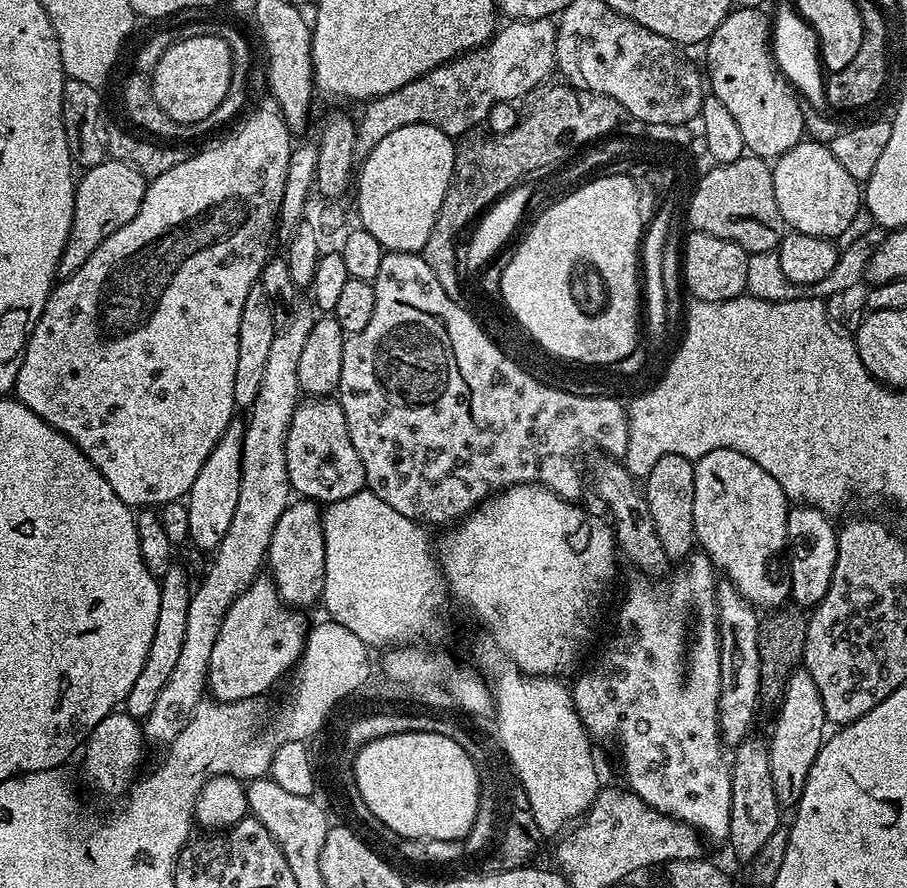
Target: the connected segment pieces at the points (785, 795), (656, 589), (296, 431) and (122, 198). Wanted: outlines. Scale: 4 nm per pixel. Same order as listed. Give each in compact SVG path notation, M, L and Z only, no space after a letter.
M798 670L788 679L788 687L784 689L778 707L780 713L772 728L772 740L767 741L770 774L774 774L774 794L778 794L780 805L795 806L802 798L802 790L806 790L810 766L814 766L814 758L818 758L826 739L822 694L818 694L818 686L814 686L814 678L810 678L807 670Z
M693 551L687 560L679 565L676 573L671 573L672 581L668 589L664 589L660 582L649 582L640 578L637 584L628 588L624 601L620 604L620 613L616 616L616 633L608 644L608 649L570 684L572 701L576 712L588 731L593 741L617 740L621 744L620 756L624 759L624 776L628 779L627 787L642 802L646 802L654 810L666 814L675 820L681 820L683 824L689 824L697 832L708 836L712 840L727 841L730 830L730 790L732 789L732 773L729 761L724 760L725 745L721 741L719 724L719 696L720 696L720 626L719 610L716 605L716 584L718 581L717 569L712 566L712 559L705 556L703 551Z
M304 398L297 403L294 418L290 418L290 430L286 438L286 470L292 491L297 497L314 500L324 506L338 502L342 498L350 498L350 494L365 491L362 458L358 458L358 450L354 450L354 442L350 442L346 414L339 399Z
M105 158L98 166L87 169L84 177L75 181L74 212L72 225L66 246L56 267L56 275L60 278L72 276L98 250L98 246L114 230L122 230L134 214L138 214L138 206L142 206L142 198L148 189L146 178L134 166L121 160Z

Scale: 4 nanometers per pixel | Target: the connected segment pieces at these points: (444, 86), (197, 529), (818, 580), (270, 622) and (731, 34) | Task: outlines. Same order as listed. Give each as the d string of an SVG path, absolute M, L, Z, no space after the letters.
M514 20L472 52L439 64L414 82L367 101L356 125L356 151L366 154L402 126L429 124L453 138L471 133L499 104L523 101L549 79L556 68L556 24L547 20Z
M233 418L226 426L222 438L210 450L210 458L198 470L194 486L190 486L186 503L190 514L189 541L200 548L214 550L226 538L230 522L234 519L234 509L238 506L238 486L242 486L242 448L244 446L244 424Z
M792 506L788 509L788 546L786 563L792 594L791 603L800 610L811 610L826 598L826 590L830 590L830 578L834 578L834 562L838 562L837 525L832 525L829 513L819 512L817 508L807 506Z
M257 578L252 585L232 601L230 610L222 622L222 630L218 630L218 642L214 642L214 650L210 654L208 667L207 691L221 704L238 702L239 700L256 700L263 692L268 692L288 671L297 667L306 647L309 625L299 611L293 610L280 599L276 593L276 585L268 578Z
M736 8L728 13L706 41L706 80L711 95L723 102L734 122L738 122L745 149L753 156L775 158L805 139L806 132L801 97L777 69L770 43L770 20L764 14L758 8Z

